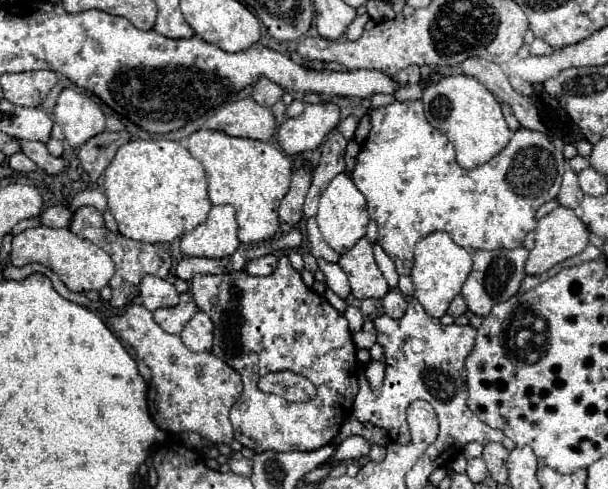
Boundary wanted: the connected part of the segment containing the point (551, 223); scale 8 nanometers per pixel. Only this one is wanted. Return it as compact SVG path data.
M558 206L556 210L552 210L550 214L546 214L544 218L538 220L536 246L526 260L526 274L540 276L540 274L548 272L550 268L554 268L556 264L560 264L562 260L580 254L586 246L588 246L588 228L584 226L584 222L574 214L574 210Z

